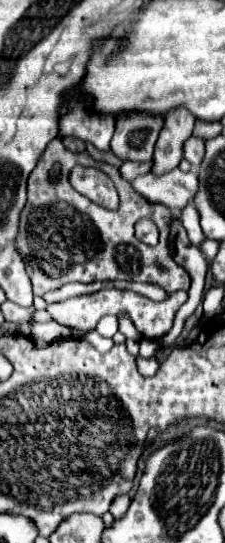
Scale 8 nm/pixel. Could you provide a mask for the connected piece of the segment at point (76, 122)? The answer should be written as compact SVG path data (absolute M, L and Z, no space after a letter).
M78 103L66 115L58 117L58 137L78 137L92 143L98 151L110 151L110 137L114 133L114 119L86 113Z

